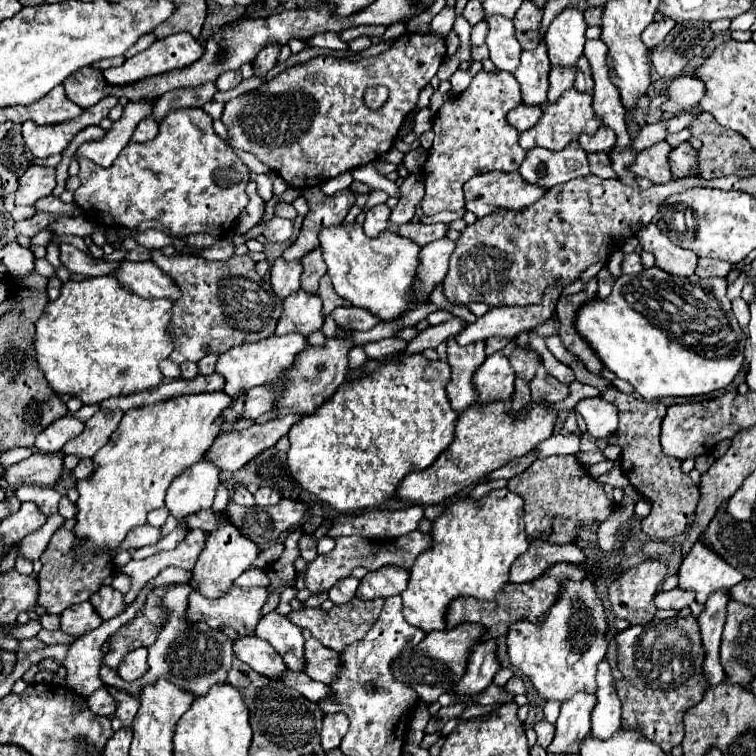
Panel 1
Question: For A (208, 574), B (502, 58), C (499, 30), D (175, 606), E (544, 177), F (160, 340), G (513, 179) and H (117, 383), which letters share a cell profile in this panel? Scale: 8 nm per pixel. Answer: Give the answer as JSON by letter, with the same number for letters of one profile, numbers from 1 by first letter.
{"A":1,"B":2,"C":2,"D":3,"E":4,"F":5,"G":6,"H":5}

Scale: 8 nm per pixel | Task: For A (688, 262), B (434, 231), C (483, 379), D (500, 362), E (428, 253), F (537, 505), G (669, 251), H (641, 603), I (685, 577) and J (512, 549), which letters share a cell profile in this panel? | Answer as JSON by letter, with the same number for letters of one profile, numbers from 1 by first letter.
{"A":1,"B":2,"C":3,"D":3,"E":4,"F":5,"G":1,"H":6,"I":7,"J":8}

